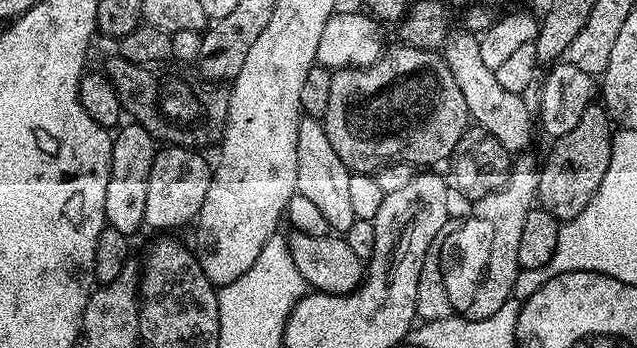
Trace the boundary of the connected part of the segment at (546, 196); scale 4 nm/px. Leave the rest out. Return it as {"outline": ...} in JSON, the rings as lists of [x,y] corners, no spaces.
{"outline":[[[594,103],[586,107],[583,115],[579,115],[579,123],[567,131],[567,135],[556,138],[549,149],[549,158],[545,166],[540,166],[537,201],[540,208],[545,209],[558,221],[564,223],[571,220],[595,195],[599,183],[603,183],[603,175],[607,175],[607,167],[611,163],[611,147],[613,133],[609,113],[604,105]]]}

